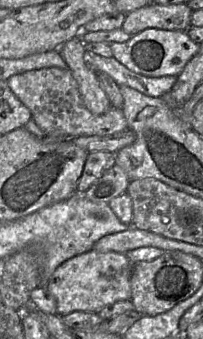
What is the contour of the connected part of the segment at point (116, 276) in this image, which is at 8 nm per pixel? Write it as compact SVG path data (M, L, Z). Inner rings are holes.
M94 250L74 256L63 262L44 284L56 301L56 315L75 311L98 313L116 301L130 301L133 263L123 253L96 252Z

